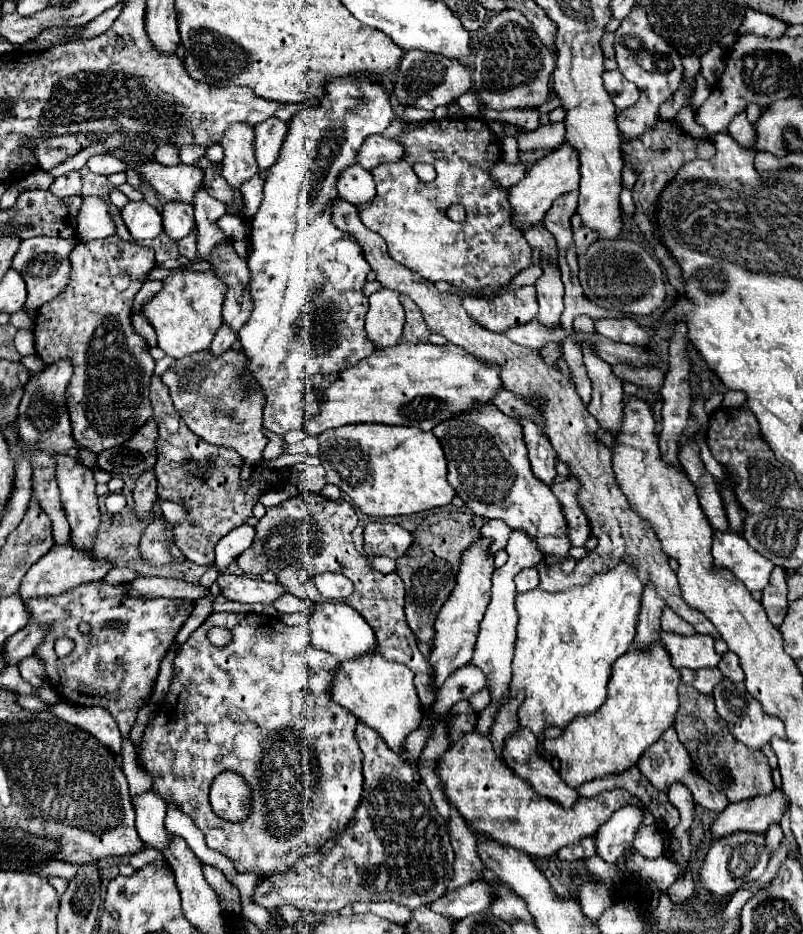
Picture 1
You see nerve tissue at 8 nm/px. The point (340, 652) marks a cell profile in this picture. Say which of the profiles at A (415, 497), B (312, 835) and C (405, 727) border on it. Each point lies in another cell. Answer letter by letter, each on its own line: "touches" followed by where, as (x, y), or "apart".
A: apart
B: touches (320, 649)
C: touches (356, 658)

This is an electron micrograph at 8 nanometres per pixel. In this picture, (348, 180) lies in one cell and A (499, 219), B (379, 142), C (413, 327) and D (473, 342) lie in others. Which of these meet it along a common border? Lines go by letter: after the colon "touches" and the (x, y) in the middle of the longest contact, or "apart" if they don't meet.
A: touches (375, 190)
B: touches (363, 167)
C: apart
D: touches (349, 202)

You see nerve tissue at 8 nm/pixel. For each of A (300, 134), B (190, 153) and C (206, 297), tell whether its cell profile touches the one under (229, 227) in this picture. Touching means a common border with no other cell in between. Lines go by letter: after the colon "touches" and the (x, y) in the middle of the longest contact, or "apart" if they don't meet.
A: touches (249, 229)
B: apart
C: apart

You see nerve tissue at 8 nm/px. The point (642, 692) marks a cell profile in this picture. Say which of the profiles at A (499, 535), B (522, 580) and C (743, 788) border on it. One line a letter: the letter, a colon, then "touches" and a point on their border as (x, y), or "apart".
A: apart
B: apart
C: touches (679, 704)

